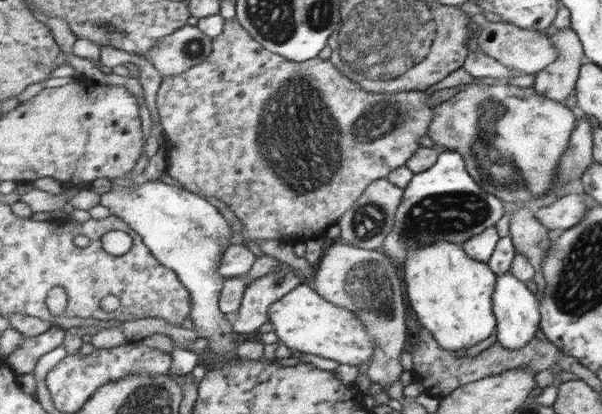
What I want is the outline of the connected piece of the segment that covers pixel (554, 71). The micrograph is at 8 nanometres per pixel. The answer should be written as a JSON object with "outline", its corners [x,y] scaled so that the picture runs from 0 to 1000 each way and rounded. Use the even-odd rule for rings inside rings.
{"outline":[[[950,70],[929,72],[914,87],[915,99],[922,104],[922,114],[929,121],[927,145],[917,152],[902,171],[892,174],[887,181],[887,210],[907,239],[920,242],[920,246],[937,249],[949,227],[953,227],[955,198],[960,188],[962,159],[970,147],[968,121]]]}

